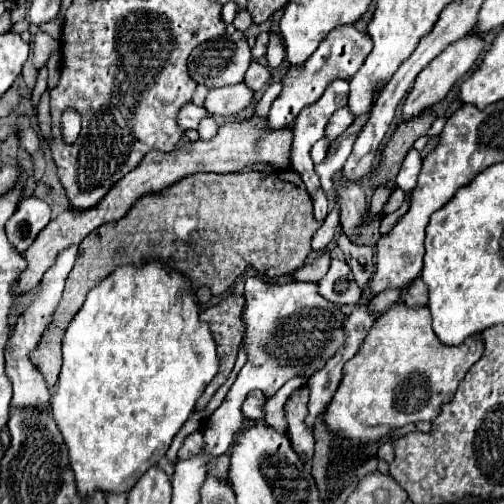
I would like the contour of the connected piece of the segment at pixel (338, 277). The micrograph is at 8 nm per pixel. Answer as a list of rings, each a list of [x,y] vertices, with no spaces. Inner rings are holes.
[[[332,260],[328,274],[318,282],[318,292],[322,298],[328,298],[328,302],[334,302],[336,306],[358,304],[362,298],[352,270],[342,260]]]

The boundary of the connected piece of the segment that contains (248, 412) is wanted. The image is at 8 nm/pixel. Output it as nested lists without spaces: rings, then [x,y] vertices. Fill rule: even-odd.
[[[250,392],[246,400],[242,402],[242,414],[248,420],[260,420],[262,418],[262,404],[266,396],[262,392]]]

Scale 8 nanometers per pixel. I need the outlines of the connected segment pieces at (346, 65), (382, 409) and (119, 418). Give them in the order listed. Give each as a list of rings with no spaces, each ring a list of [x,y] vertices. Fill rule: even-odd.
[[[340,26],[328,34],[328,38],[318,46],[318,50],[308,58],[308,62],[302,68],[290,68],[288,76],[282,80],[284,88],[280,98],[274,100],[270,114],[268,114],[268,126],[270,128],[282,128],[290,122],[294,122],[296,114],[304,108],[314,104],[330,86],[330,80],[350,80],[354,72],[358,72],[358,66],[366,60],[366,54],[370,54],[370,40],[366,38],[366,32],[356,30],[354,26]]]
[[[398,302],[384,312],[368,332],[360,352],[344,368],[344,378],[326,408],[326,424],[350,442],[376,442],[406,424],[432,420],[452,400],[460,380],[482,356],[482,334],[462,346],[442,346],[430,326],[426,306],[410,308]]]
[[[148,258],[142,266],[118,266],[94,286],[66,328],[62,356],[64,364],[52,410],[68,446],[70,466],[82,496],[94,494],[98,488],[102,492],[128,492],[150,466],[166,456],[172,438],[218,372],[216,342],[210,326],[200,320],[190,280],[164,266],[160,258]]]

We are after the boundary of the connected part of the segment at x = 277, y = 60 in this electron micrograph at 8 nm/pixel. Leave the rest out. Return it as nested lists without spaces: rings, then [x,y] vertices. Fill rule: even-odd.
[[[270,34],[270,44],[268,44],[268,54],[266,54],[266,60],[268,60],[268,66],[270,68],[278,68],[286,58],[286,52],[284,52],[284,46],[282,46],[282,40],[278,34]]]

